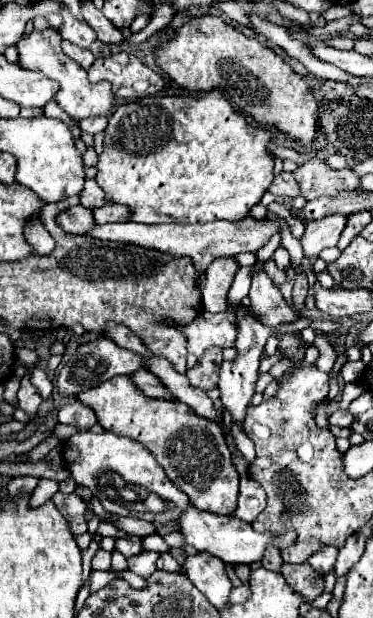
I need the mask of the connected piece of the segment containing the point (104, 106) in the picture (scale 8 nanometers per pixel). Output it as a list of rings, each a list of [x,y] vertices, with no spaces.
[[[48,27],[44,31],[37,31],[33,29],[26,37],[22,37],[22,41],[16,43],[18,53],[20,53],[20,65],[24,69],[30,71],[40,71],[44,73],[48,79],[56,81],[60,85],[60,91],[56,93],[54,101],[66,111],[70,113],[76,121],[86,119],[86,117],[110,117],[112,109],[114,109],[114,93],[110,83],[100,81],[100,83],[88,83],[86,71],[72,61],[70,57],[66,57],[60,49],[60,33],[54,27]]]

